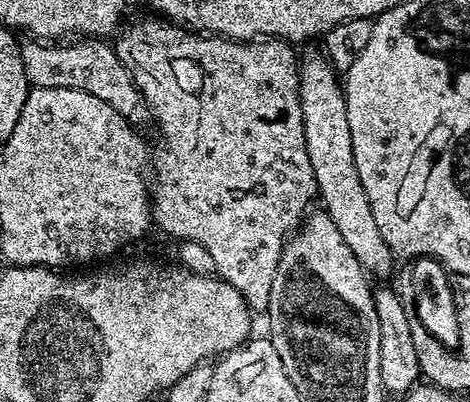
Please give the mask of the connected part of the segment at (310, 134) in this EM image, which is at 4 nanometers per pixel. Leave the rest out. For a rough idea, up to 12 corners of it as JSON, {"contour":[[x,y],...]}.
{"contour":[[325,56],[300,61],[317,200],[371,278],[396,254],[356,171],[346,91]]}

